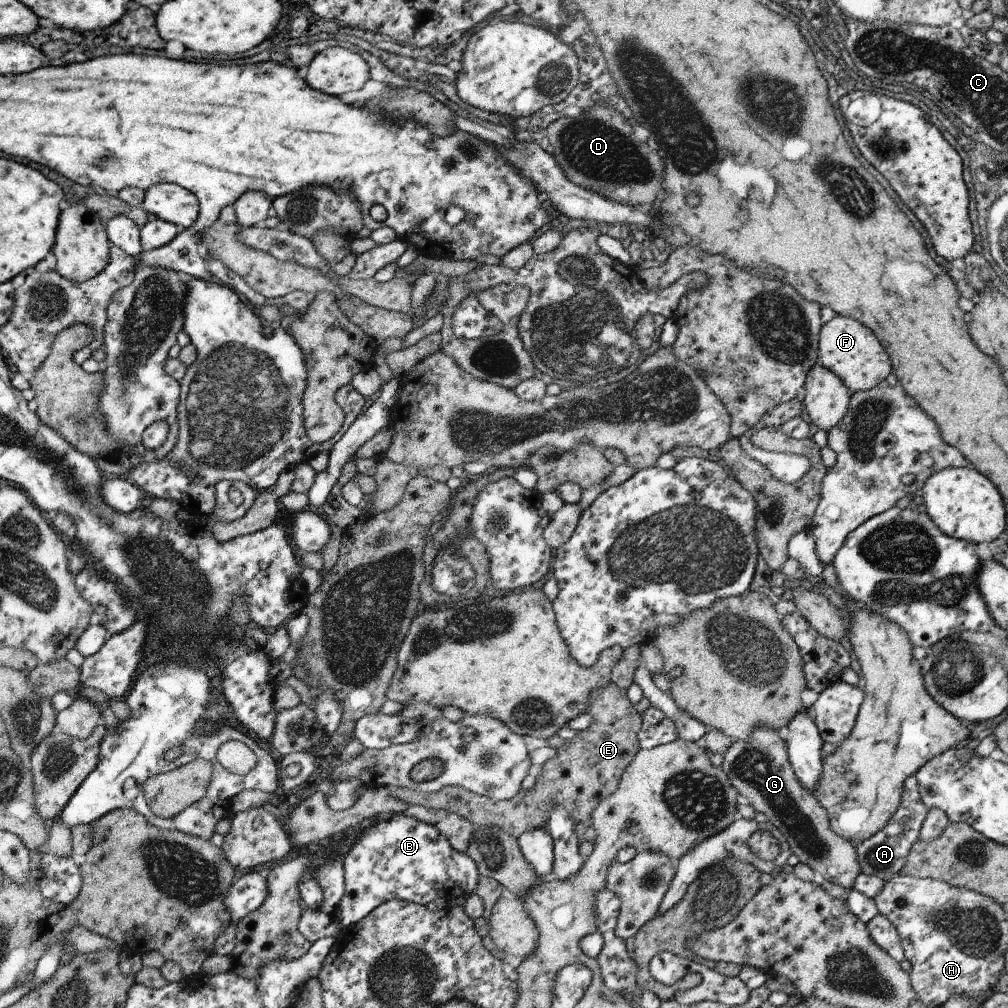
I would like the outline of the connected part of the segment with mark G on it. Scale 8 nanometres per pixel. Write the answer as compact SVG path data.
M760 725L746 740L734 740L724 753L721 769L728 775L732 786L748 798L748 805L755 812L762 812L787 838L791 851L798 856L800 863L812 868L819 880L833 882L848 891L861 873L856 849L849 840L831 829L825 808L797 779L781 733L773 728L764 730Z

